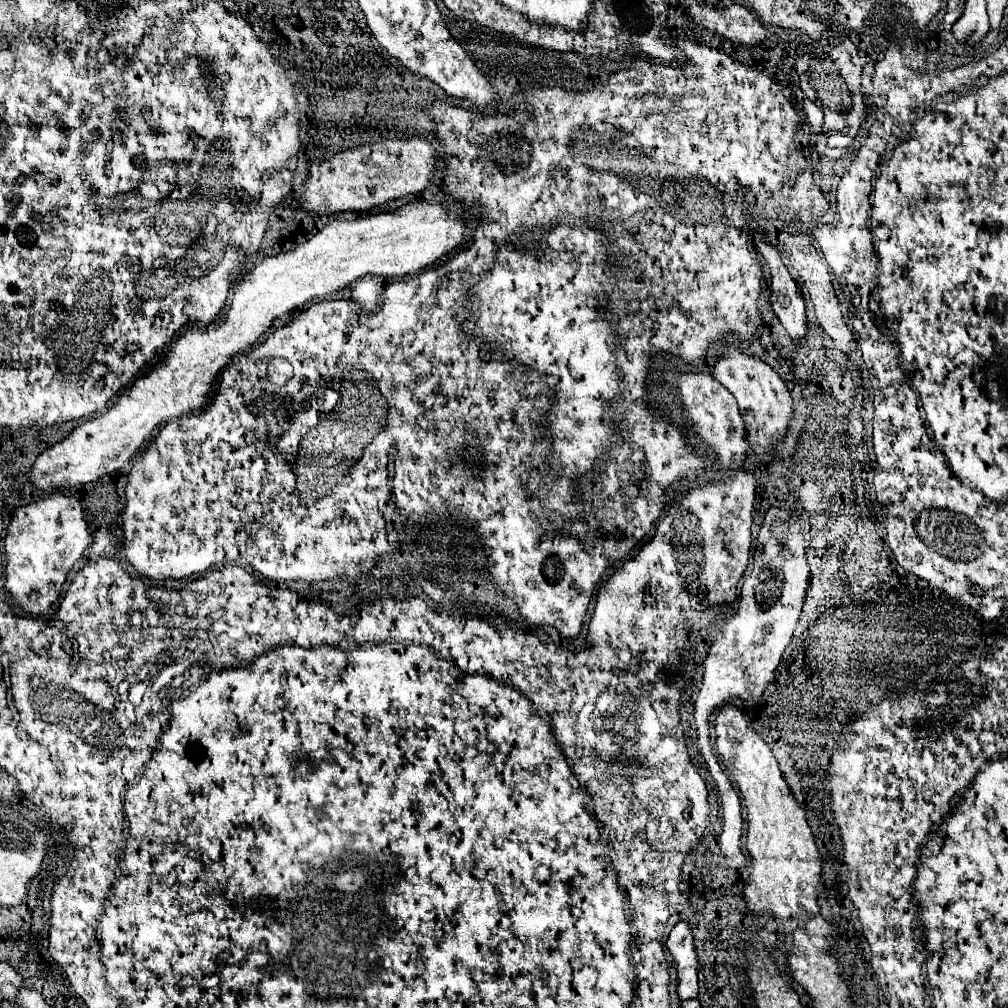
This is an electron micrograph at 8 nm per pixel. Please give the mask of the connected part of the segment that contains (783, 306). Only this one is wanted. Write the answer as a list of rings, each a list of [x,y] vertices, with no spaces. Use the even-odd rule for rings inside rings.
[[[755,235],[755,241],[761,249],[761,255],[765,257],[769,271],[771,271],[771,307],[791,339],[795,339],[797,345],[801,345],[801,339],[807,335],[807,325],[805,325],[805,303],[801,289],[797,281],[791,277],[787,271],[785,263],[781,261],[781,255],[775,245],[767,243],[765,235]]]

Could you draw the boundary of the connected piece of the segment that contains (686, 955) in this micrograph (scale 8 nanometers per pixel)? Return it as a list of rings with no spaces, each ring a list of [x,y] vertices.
[[[679,921],[669,937],[667,949],[675,961],[677,971],[677,997],[679,999],[695,999],[697,997],[697,953],[693,947],[693,935],[685,921]]]

